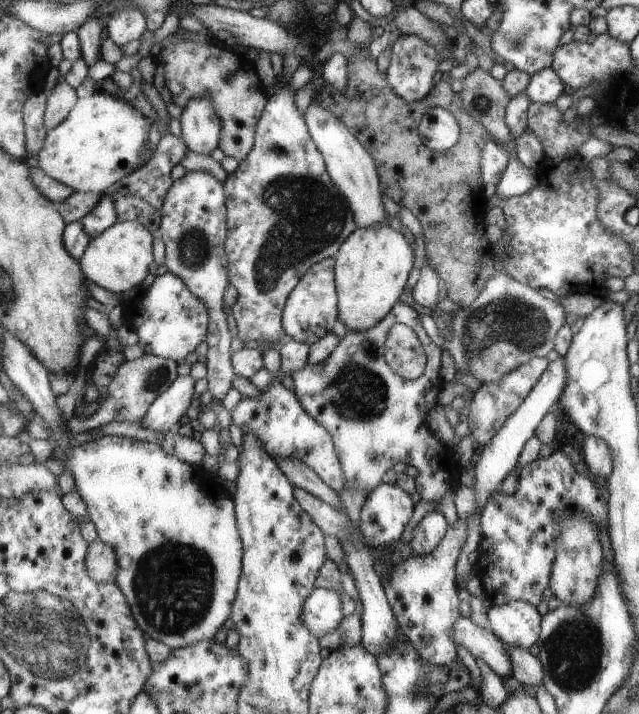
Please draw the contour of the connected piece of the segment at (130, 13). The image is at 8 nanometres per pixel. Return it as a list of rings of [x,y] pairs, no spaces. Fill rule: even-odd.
[[[134,6],[120,8],[118,12],[110,14],[106,22],[107,36],[118,47],[124,46],[126,42],[139,39],[146,30],[146,18],[141,10]]]

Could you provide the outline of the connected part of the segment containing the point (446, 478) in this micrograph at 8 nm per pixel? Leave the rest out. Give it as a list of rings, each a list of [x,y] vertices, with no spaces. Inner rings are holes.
[[[397,302],[394,308],[386,315],[384,320],[378,322],[374,328],[362,332],[348,330],[339,345],[332,351],[322,364],[306,363],[298,374],[291,376],[294,380],[294,390],[302,406],[310,416],[322,424],[334,441],[337,453],[340,455],[342,472],[346,477],[346,490],[362,490],[372,492],[383,482],[383,476],[394,464],[404,462],[414,466],[418,472],[416,490],[421,494],[421,500],[438,502],[446,490],[452,490],[454,482],[450,480],[458,470],[458,458],[446,454],[446,446],[442,446],[441,439],[432,438],[432,429],[429,426],[429,416],[433,408],[439,405],[438,394],[445,383],[440,377],[440,358],[442,348],[437,346],[422,326],[422,320],[414,309],[407,303]],[[394,324],[403,324],[414,329],[424,343],[424,352],[428,354],[428,364],[425,373],[415,379],[405,379],[394,371],[385,358],[385,342],[389,336],[390,328]]]

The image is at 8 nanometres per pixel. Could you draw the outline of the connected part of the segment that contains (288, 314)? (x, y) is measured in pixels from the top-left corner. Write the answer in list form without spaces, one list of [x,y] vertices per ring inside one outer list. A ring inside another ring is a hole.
[[[332,256],[317,262],[312,266],[305,276],[301,278],[300,284],[289,294],[285,302],[282,326],[285,327],[286,338],[314,344],[334,328],[334,322],[338,318],[338,294],[336,294],[336,258]]]

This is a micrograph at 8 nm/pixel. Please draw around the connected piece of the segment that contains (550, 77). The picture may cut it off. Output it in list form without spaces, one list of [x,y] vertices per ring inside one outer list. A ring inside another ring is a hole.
[[[548,67],[530,75],[530,84],[525,88],[524,94],[531,102],[546,104],[554,103],[565,91],[568,89],[561,76],[552,67]]]

